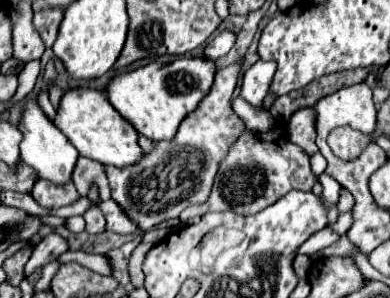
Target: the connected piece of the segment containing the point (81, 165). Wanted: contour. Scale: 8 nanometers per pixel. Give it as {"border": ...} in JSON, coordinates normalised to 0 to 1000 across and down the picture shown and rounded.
{"border":[[[200,527],[190,587],[195,587],[190,621],[210,661],[231,621],[231,601],[236,601],[236,614],[246,614],[256,628],[256,661],[282,668],[282,621],[277,621],[277,594],[267,594],[267,554],[251,554],[246,540],[231,540],[221,527]]]}

